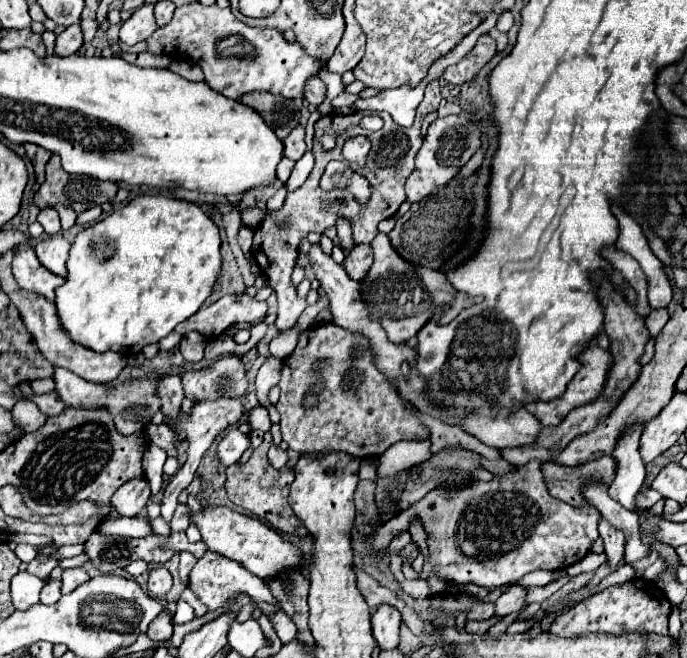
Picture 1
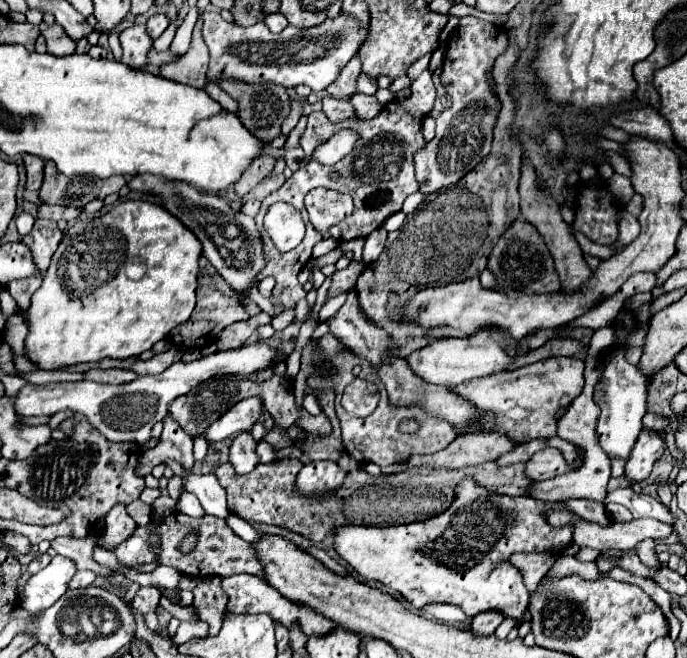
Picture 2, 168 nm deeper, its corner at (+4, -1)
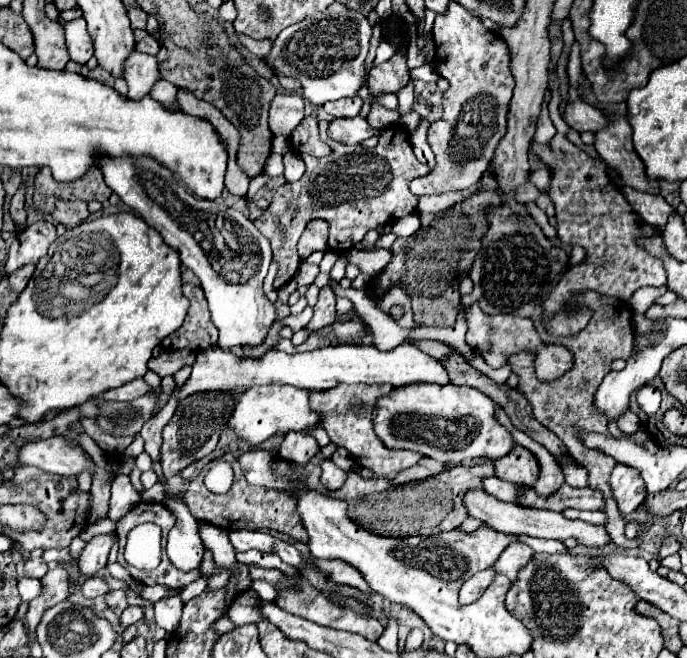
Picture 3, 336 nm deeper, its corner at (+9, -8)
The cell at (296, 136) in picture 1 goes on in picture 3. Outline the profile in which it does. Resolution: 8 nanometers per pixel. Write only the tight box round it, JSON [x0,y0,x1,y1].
[268,94,304,136]

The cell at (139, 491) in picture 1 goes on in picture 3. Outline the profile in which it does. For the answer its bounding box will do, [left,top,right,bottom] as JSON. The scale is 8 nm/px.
[78,534,112,576]

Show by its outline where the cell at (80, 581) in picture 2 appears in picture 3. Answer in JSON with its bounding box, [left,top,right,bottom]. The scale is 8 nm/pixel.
[82,576,112,598]

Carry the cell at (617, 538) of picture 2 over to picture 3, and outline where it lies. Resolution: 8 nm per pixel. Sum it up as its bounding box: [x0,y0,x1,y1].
[464,488,610,548]

